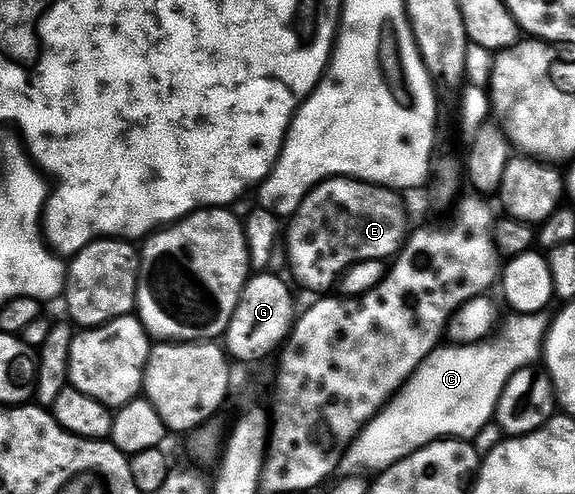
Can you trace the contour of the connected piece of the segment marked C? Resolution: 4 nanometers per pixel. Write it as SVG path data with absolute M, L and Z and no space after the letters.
M523 313L511 316L502 338L495 345L452 345L443 344L434 349L420 363L420 367L406 380L405 385L386 402L386 406L374 416L366 428L351 443L348 457L358 465L367 465L373 471L390 469L396 463L408 459L416 451L443 439L474 439L474 436L495 420L498 400L504 387L516 375L516 371L539 364L544 353L546 335L550 331L551 318L546 313Z

